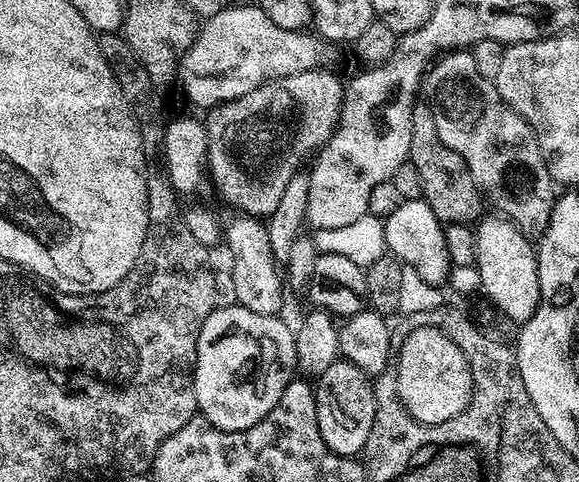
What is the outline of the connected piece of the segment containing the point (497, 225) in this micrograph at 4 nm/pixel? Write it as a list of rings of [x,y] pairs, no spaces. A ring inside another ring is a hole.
[[[492,216],[478,220],[475,225],[475,266],[481,280],[479,289],[493,300],[499,312],[516,323],[524,323],[531,319],[531,315],[535,315],[539,307],[539,271],[535,245],[530,238],[521,234],[508,217]]]

